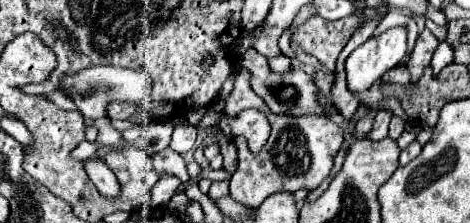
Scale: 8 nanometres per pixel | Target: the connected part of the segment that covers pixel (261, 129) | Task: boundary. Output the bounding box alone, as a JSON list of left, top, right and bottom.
[219,108,271,152]

